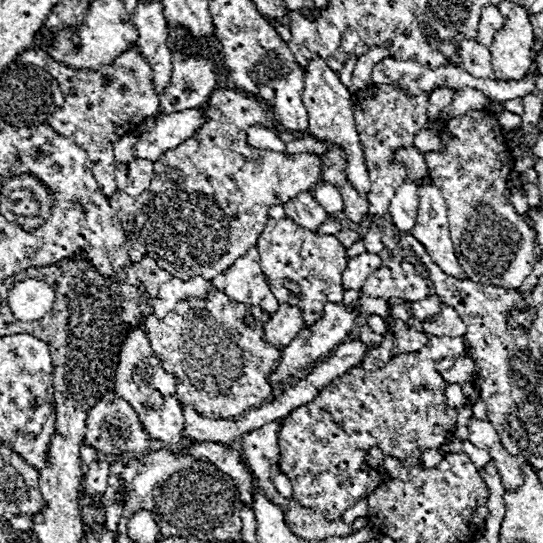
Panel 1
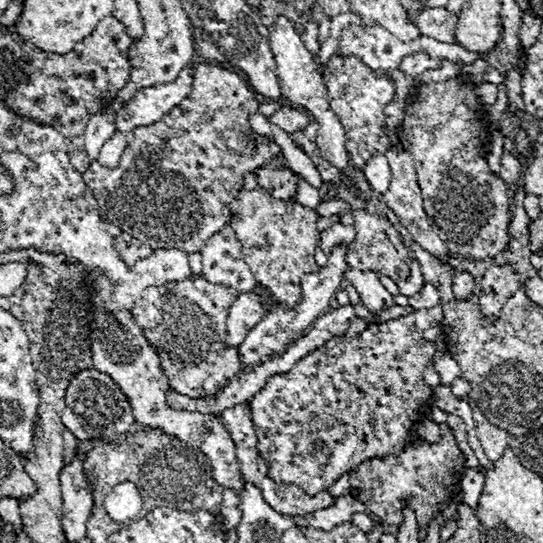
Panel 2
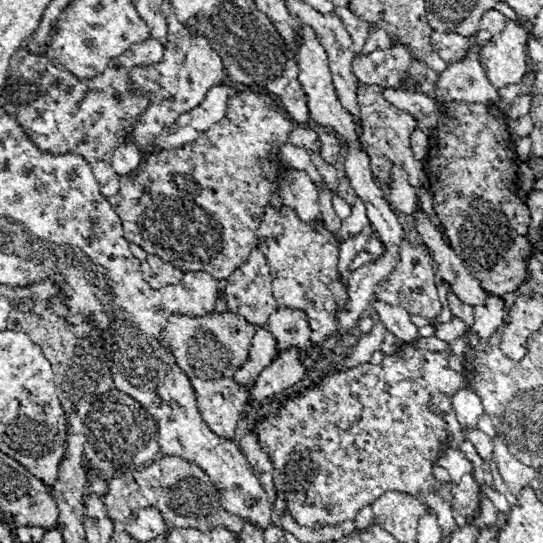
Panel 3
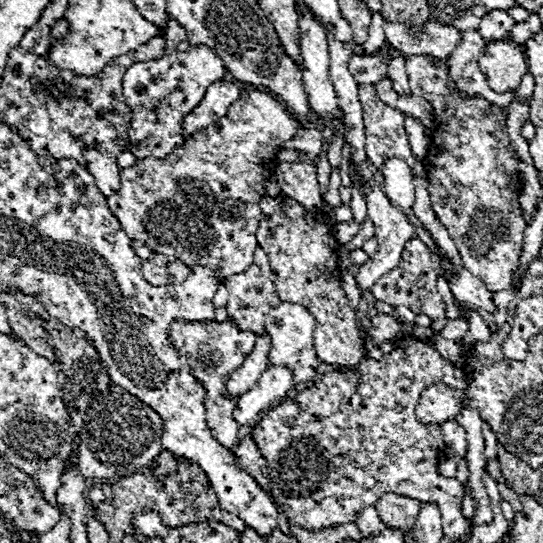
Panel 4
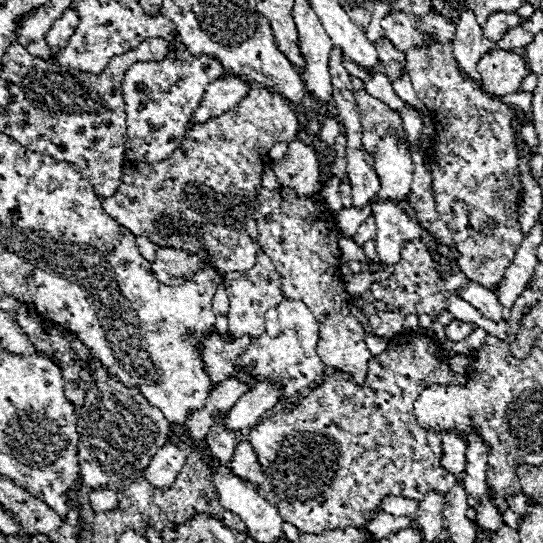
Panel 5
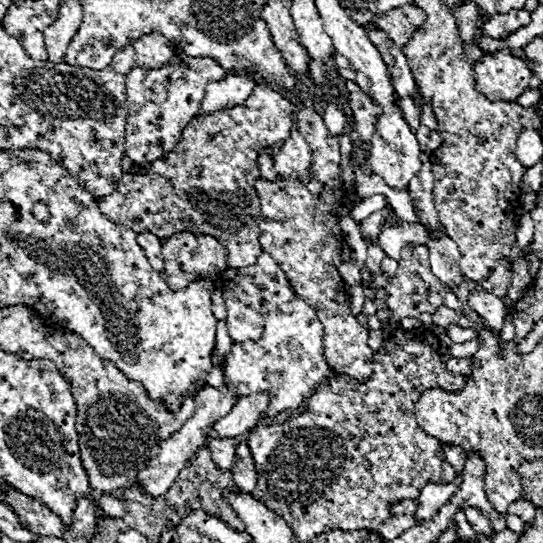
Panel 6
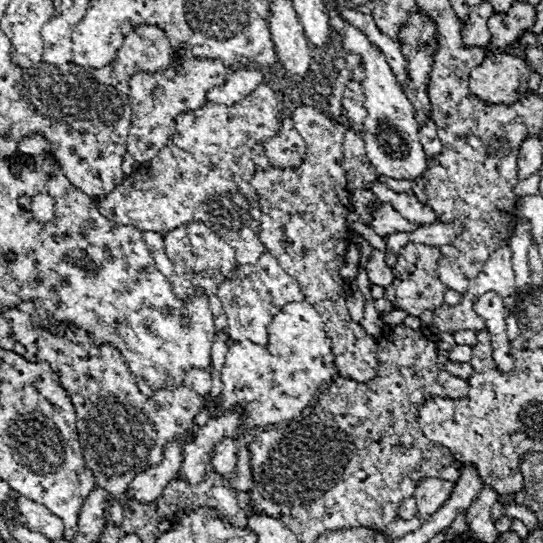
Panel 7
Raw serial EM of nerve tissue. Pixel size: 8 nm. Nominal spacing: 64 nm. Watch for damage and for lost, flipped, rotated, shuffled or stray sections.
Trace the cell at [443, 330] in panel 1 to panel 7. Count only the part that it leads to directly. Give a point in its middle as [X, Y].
[462, 337]

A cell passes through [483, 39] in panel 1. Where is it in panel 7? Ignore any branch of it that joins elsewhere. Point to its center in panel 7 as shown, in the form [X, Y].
[505, 29]

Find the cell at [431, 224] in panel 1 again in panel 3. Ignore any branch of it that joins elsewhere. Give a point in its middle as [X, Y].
[453, 271]

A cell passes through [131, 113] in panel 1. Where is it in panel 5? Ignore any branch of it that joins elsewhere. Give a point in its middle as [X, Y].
[81, 118]

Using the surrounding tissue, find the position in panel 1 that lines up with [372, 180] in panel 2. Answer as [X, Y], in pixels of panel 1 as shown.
[398, 209]

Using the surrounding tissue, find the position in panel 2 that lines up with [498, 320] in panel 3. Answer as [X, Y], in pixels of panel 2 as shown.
[474, 289]

